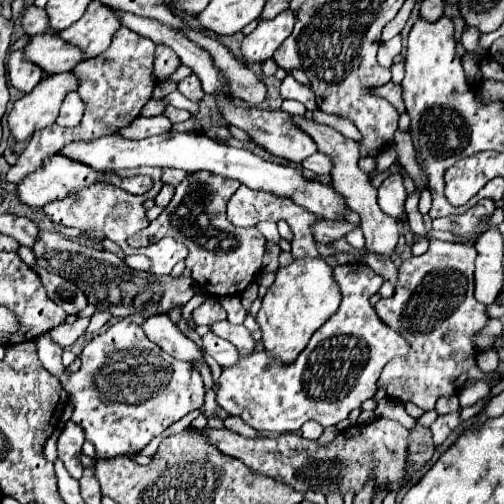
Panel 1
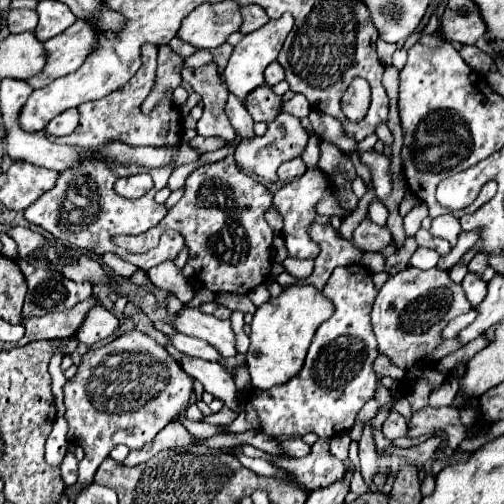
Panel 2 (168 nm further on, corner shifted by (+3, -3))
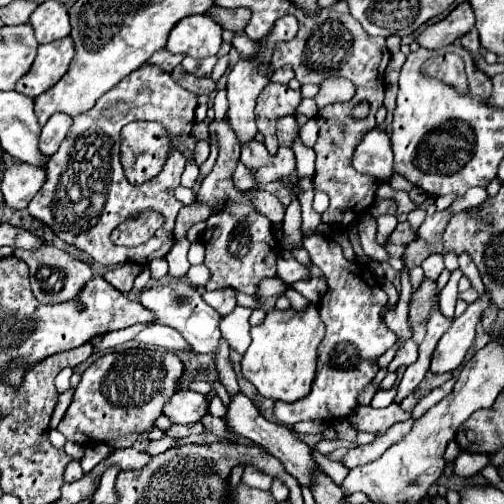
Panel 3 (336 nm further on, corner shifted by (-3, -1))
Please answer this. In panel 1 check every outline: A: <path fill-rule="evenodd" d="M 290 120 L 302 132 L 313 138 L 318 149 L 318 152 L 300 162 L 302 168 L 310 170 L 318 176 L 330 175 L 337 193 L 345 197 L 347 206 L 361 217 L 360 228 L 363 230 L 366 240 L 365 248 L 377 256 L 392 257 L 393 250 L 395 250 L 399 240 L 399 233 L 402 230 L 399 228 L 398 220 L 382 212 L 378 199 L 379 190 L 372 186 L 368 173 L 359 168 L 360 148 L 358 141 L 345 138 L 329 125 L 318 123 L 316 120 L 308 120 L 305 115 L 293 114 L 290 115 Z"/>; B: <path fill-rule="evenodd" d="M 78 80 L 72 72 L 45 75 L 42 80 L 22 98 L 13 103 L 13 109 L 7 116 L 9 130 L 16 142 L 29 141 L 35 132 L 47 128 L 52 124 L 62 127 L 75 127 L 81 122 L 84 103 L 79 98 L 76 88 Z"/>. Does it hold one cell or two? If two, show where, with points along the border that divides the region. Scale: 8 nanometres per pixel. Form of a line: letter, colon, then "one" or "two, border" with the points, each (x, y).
A: two, border (318, 152), (321, 151), (329, 156), (332, 162), (332, 167), (329, 170), (330, 174)
B: two, border (75, 90), (71, 89), (62, 99), (55, 120), (56, 123)

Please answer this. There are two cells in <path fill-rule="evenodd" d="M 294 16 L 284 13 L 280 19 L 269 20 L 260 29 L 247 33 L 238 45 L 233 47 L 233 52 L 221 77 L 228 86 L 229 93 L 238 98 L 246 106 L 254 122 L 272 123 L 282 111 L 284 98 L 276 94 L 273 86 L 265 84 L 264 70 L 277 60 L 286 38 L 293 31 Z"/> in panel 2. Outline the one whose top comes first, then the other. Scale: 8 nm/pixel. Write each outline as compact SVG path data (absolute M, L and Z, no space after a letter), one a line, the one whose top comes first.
M284 13L280 19L269 20L260 29L247 33L238 45L233 47L233 52L221 77L228 86L229 93L238 98L243 105L250 92L265 84L264 70L277 60L282 46L285 46L286 38L293 31L294 16Z
M264 84L250 92L244 105L254 122L269 124L275 121L284 103L283 96L276 94L273 86Z

